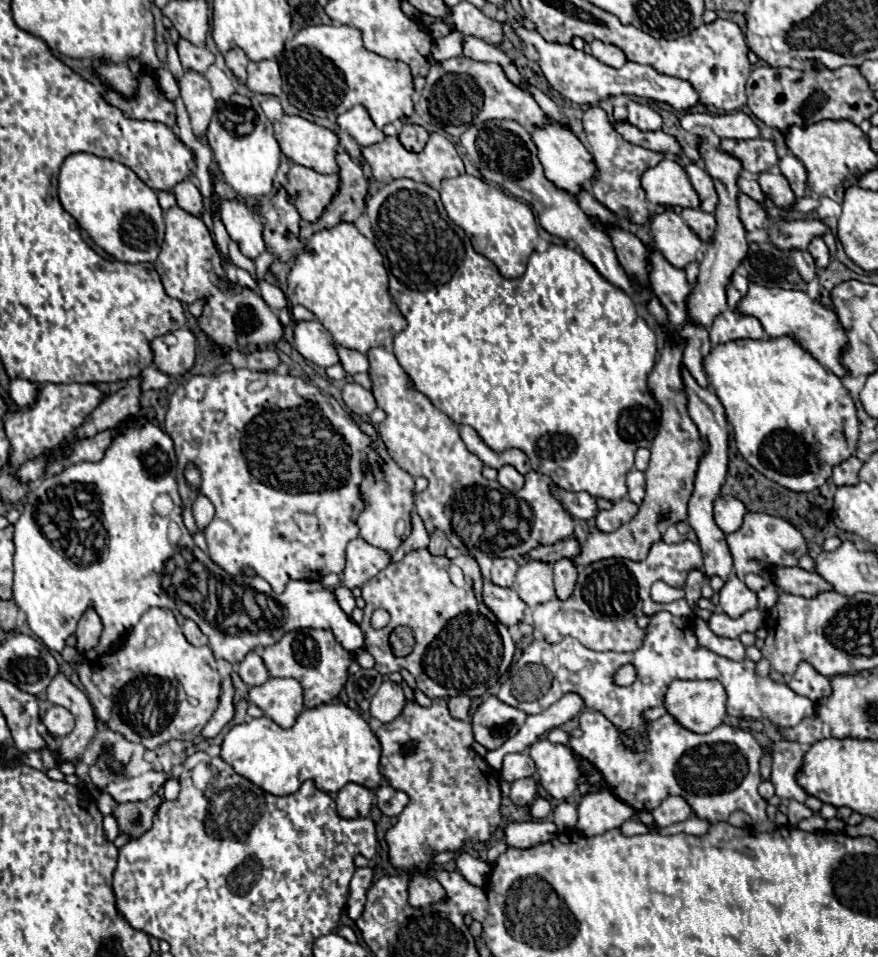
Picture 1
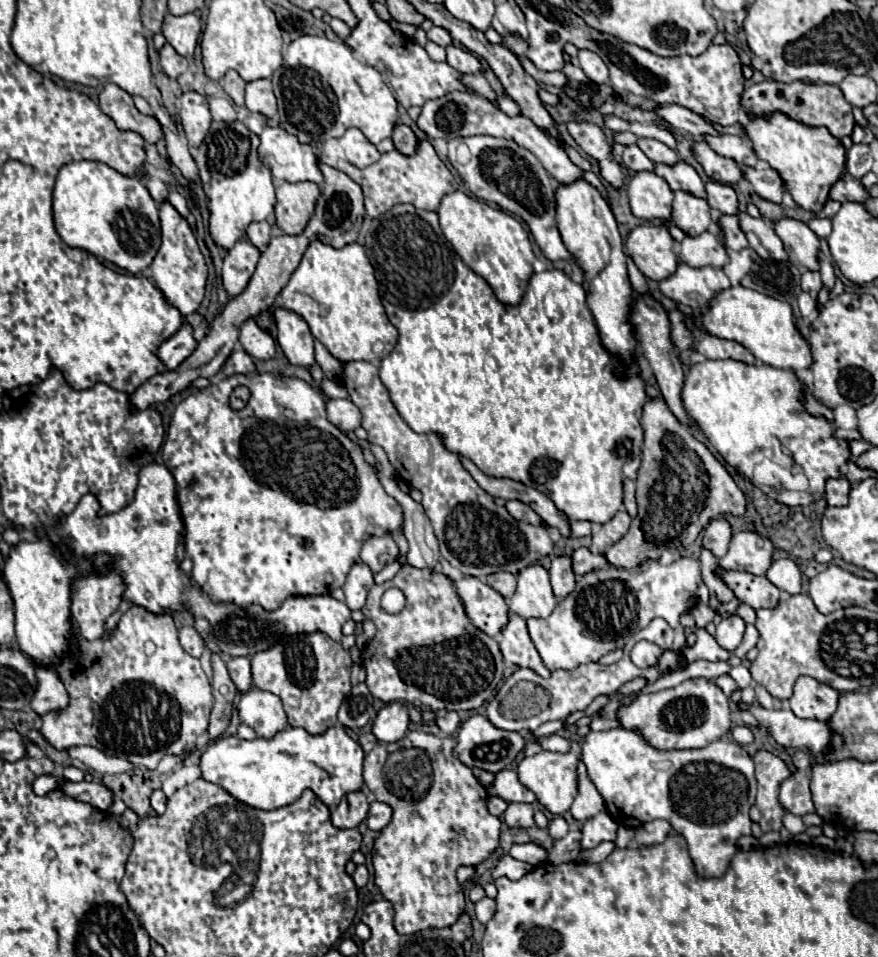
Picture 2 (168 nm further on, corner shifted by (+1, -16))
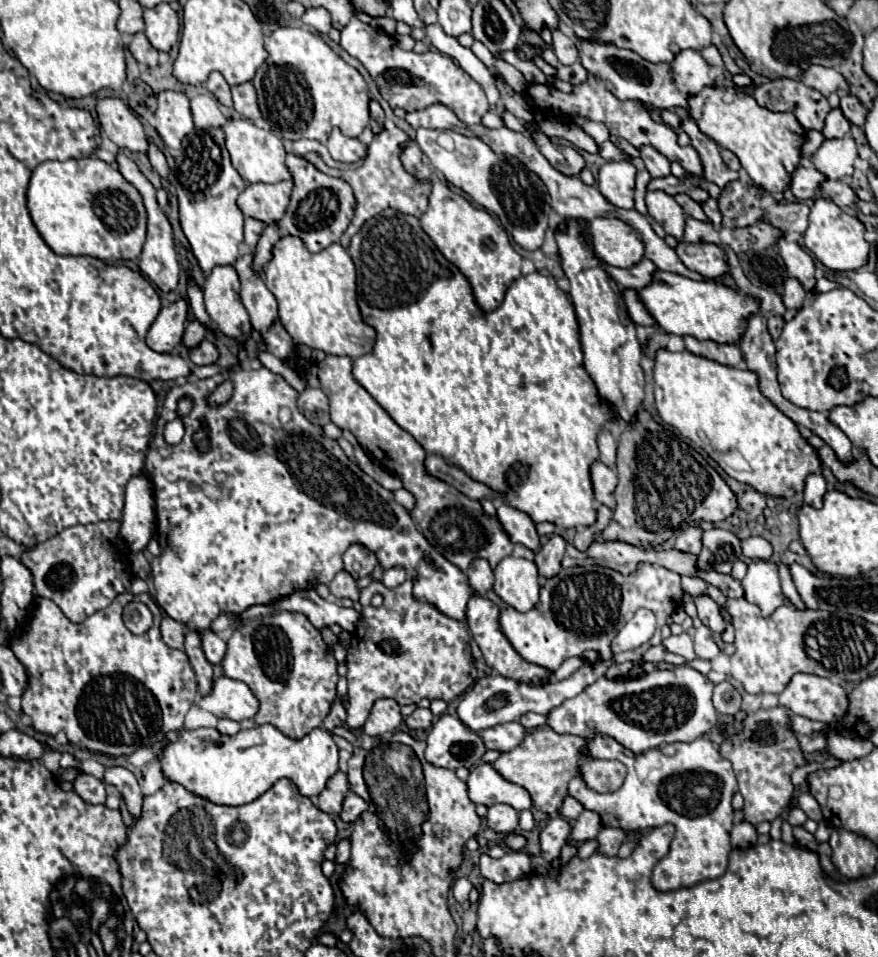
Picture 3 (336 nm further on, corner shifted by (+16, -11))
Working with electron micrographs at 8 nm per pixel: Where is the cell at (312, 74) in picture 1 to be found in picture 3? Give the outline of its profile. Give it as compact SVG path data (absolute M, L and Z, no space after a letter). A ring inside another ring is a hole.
M306 27L276 29L270 37L266 37L264 49L268 51L268 59L256 71L252 85L258 91L262 117L270 123L272 131L278 137L290 139L290 141L298 141L306 137L306 139L316 139L320 143L326 143L334 127L340 127L346 137L360 137L360 133L368 127L368 119L370 119L370 111L368 111L370 93L358 69L342 61L318 33L312 33Z

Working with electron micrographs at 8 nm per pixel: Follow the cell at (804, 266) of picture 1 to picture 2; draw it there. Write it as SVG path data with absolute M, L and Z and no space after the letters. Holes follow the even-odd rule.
M737 212L739 226L745 232L749 246L761 256L761 258L771 258L771 260L785 260L785 248L779 236L775 234L773 226L763 222L761 218L751 218L747 212Z

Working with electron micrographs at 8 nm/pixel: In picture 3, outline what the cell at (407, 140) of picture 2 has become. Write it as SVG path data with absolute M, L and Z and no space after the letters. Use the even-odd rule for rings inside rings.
M372 101L370 103L370 129L374 131L374 135L378 135L380 131L384 131L384 111L382 111L382 107L376 103L376 101Z

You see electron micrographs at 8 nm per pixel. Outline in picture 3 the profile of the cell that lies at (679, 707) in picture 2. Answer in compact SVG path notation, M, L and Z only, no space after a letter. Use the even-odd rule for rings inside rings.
M690 667L676 671L652 671L634 679L600 677L574 699L564 701L548 713L548 725L556 733L570 733L590 739L596 733L610 735L634 753L642 753L662 743L690 743L708 733L718 723L712 703L714 683Z

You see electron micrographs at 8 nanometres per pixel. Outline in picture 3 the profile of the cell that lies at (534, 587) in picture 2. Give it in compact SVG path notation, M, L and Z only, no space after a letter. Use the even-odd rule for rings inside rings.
M506 557L494 569L496 595L516 611L530 611L538 603L538 569L534 561Z

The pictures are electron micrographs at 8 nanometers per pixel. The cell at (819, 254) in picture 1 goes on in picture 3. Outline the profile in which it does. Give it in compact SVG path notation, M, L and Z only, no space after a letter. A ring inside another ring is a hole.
M794 277L786 279L786 283L784 283L784 297L782 299L784 299L784 305L788 309L800 309L802 307L802 303L806 299L806 291L804 291L804 287L800 287L798 279L794 279Z

